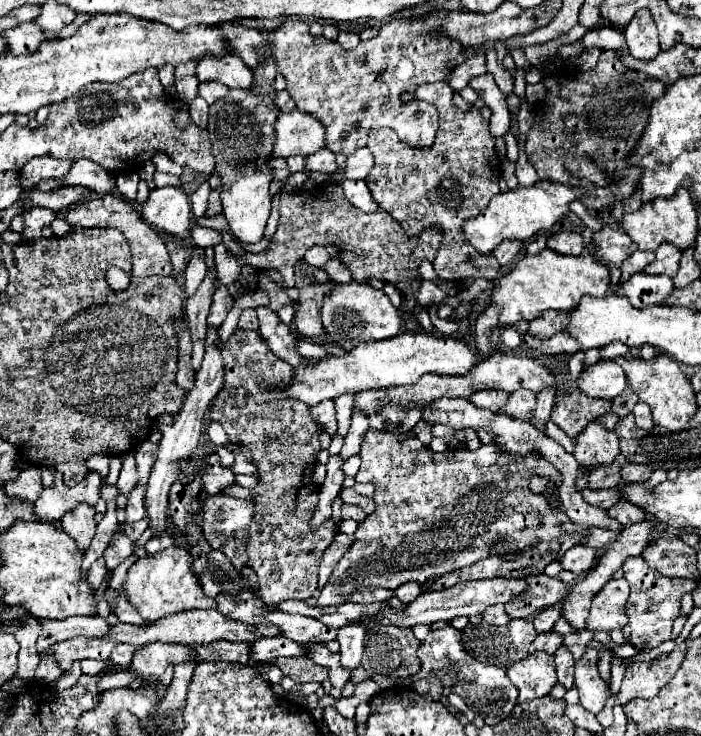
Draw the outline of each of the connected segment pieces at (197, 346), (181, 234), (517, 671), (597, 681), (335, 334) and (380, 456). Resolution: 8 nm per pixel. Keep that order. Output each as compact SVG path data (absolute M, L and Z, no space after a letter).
M211 269L205 275L205 281L201 283L201 287L197 289L197 293L185 301L185 321L189 325L191 331L191 339L193 339L193 353L191 353L191 369L193 373L197 373L197 369L203 363L205 357L205 335L207 335L207 327L205 327L205 319L211 307L211 295L213 295L213 283L215 283L217 271Z
M167 185L151 191L147 203L139 209L139 213L145 217L145 221L149 221L149 225L163 229L177 239L189 237L191 207L183 187Z
M533 653L513 663L507 669L507 675L519 689L517 699L519 703L549 695L549 691L557 683L557 675L553 669L553 655L549 653Z
M587 647L579 663L575 663L575 687L581 697L583 709L591 713L599 713L607 699L609 699L609 685L599 677L597 663L599 663L599 649Z
M339 283L331 287L325 295L323 309L321 309L323 329L333 343L343 347L345 351L355 349L359 343L377 341L377 339L391 339L401 331L401 315L391 305L389 297L383 291L373 289L369 283Z
M369 429L369 433L365 433L359 455L363 463L355 481L375 485L373 499L377 503L377 509L359 525L355 543L349 547L341 563L333 569L327 585L321 589L319 607L343 603L343 597L353 593L357 585L381 585L395 591L407 581L421 583L425 581L425 577L441 577L449 571L457 571L489 557L495 541L505 541L509 549L523 549L529 543L557 539L565 529L567 533L585 535L581 545L591 549L605 549L605 545L611 545L619 535L615 531L603 531L597 527L579 527L569 521L567 515L557 513L555 507L549 503L549 497L531 493L529 479L535 475L547 477L558 486L562 482L559 471L549 461L535 455L521 457L497 453L495 445L481 445L477 451L447 449L443 453L435 453L429 447L421 445L421 441L413 437L413 433L381 433L375 429Z

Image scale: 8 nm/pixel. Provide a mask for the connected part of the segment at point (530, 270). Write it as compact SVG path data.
M543 249L539 255L525 255L517 269L511 271L497 283L497 287L491 293L491 303L501 307L499 323L503 327L513 327L521 319L533 321L543 311L549 309L575 309L583 295L593 297L605 297L605 291L609 289L609 269L593 259L593 255L561 255L551 249Z

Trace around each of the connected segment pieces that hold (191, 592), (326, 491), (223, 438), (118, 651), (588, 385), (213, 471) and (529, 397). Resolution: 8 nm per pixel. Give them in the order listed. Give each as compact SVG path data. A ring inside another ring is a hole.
M173 545L173 547L157 553L155 557L137 559L131 565L127 579L125 579L125 585L123 585L123 591L129 599L129 603L147 621L157 621L161 617L181 613L181 611L189 611L189 609L211 609L211 607L215 607L217 605L215 599L211 599L203 593L201 581L197 579L197 573L191 569L191 563L193 563L191 553L181 545Z
M341 455L329 457L327 477L325 477L325 483L321 485L321 491L319 491L319 505L317 505L317 513L313 517L313 525L321 525L321 521L331 517L331 501L339 495L339 491L343 487L343 479L345 479L345 473L341 471L343 463L345 463L345 459Z
M211 421L211 425L209 425L207 433L209 433L211 443L215 443L215 445L225 445L225 443L229 441L229 439L227 439L227 435L225 435L225 429L223 429L223 427L221 427L221 423L217 423L217 421Z
M117 645L113 651L111 651L111 661L113 663L117 663L117 665L121 665L123 669L127 669L127 667L131 667L131 661L133 661L133 655L137 653L137 645Z
M597 361L581 371L577 387L587 397L601 397L613 401L627 387L625 371L615 361Z
M213 453L203 469L201 475L201 487L207 493L219 493L219 489L223 489L223 485L231 485L235 481L235 475L229 467L223 467L219 457Z
M527 389L511 393L505 407L501 409L503 415L513 417L513 419L521 419L521 421L531 421L533 411L535 411L535 395L529 393Z

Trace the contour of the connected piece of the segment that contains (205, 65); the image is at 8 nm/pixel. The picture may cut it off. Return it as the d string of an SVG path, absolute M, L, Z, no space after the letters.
M203 57L197 63L199 81L221 81L233 89L253 89L253 73L251 69L237 57Z

